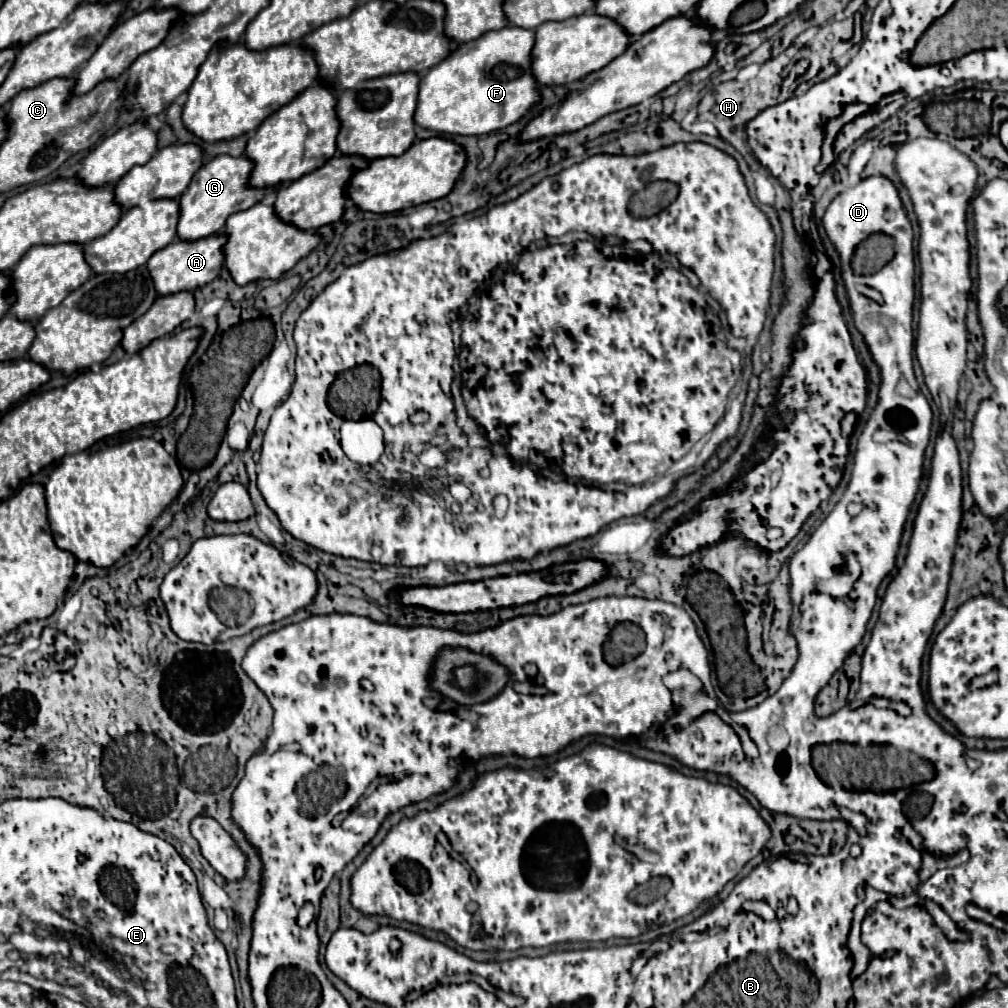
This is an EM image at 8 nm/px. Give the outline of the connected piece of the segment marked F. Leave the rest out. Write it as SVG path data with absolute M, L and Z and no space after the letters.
M509 24L473 42L453 46L451 54L421 78L415 124L443 134L481 136L517 122L541 98L531 72L533 44L533 30Z

